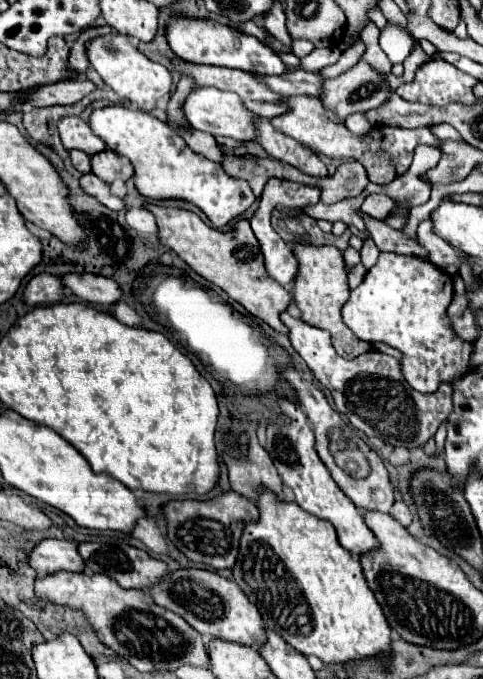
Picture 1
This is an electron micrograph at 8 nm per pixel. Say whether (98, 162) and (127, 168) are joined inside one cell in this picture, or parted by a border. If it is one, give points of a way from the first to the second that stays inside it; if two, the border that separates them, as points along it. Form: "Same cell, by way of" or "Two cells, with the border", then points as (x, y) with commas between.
Same cell, by way of (126, 167)

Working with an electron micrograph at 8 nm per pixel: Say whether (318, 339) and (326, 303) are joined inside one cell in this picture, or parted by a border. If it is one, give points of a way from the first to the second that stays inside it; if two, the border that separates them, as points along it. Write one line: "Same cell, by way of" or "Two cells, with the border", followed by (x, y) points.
Two cells, with the border (301, 319), (305, 323), (313, 325), (313, 327), (328, 331), (331, 334), (331, 343), (341, 357), (352, 359), (372, 350)

